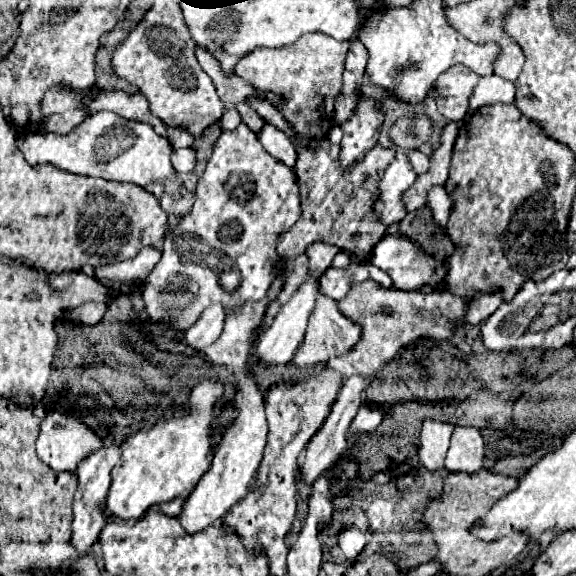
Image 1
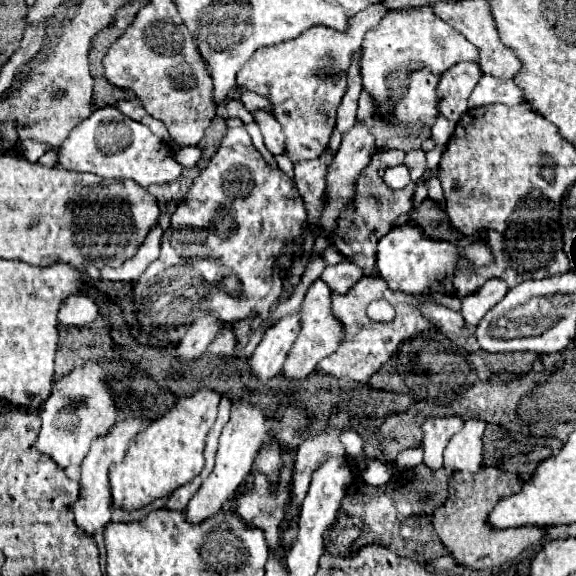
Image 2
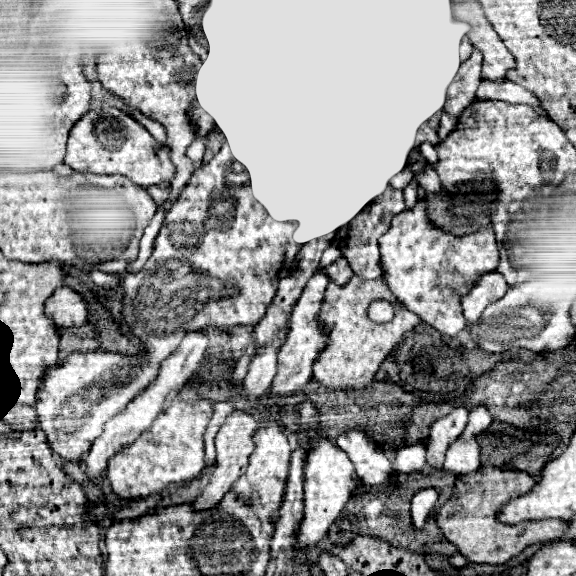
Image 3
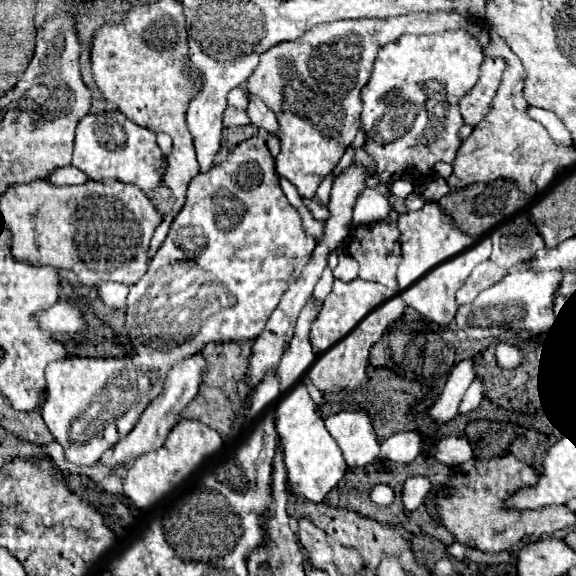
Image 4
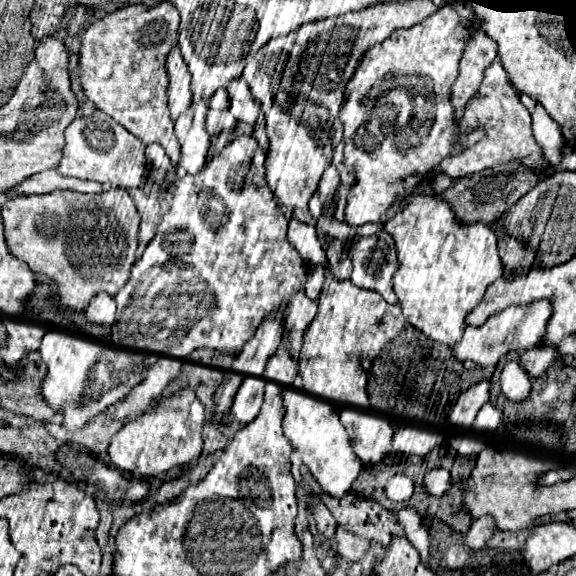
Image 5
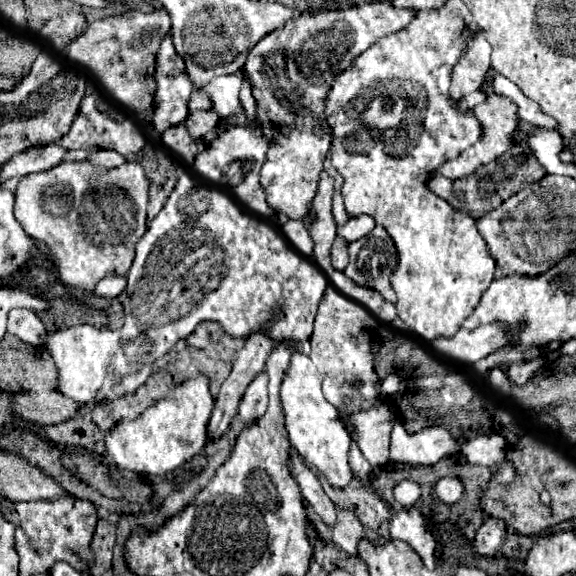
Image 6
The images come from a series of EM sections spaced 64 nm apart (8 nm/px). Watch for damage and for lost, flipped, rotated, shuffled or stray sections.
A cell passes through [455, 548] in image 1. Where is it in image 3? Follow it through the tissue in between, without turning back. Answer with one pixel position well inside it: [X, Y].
[469, 520]

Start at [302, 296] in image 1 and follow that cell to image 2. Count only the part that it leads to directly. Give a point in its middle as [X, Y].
[267, 364]

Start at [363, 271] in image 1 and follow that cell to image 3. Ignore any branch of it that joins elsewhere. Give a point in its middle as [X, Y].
[341, 272]

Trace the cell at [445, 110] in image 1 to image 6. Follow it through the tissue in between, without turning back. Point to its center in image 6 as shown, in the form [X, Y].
[469, 76]

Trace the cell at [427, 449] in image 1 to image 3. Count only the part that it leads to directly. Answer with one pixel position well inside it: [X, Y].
[443, 431]

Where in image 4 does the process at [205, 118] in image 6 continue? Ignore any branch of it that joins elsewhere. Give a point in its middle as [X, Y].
[233, 118]

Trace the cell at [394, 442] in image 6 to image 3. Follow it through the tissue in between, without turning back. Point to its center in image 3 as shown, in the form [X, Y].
[412, 458]

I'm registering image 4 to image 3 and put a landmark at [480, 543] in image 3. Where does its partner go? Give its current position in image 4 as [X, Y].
[472, 534]

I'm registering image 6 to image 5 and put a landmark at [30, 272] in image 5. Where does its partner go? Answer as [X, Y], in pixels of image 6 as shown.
[41, 247]

